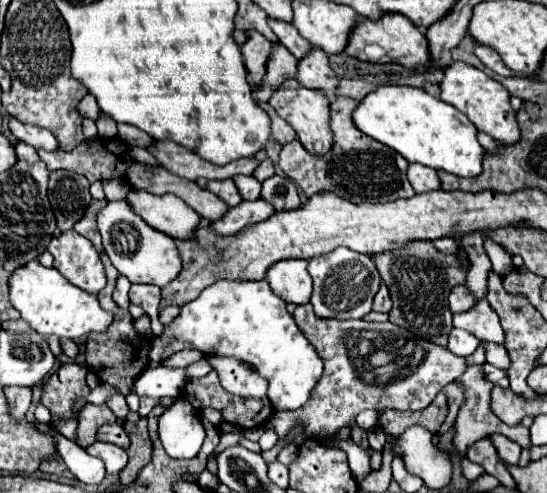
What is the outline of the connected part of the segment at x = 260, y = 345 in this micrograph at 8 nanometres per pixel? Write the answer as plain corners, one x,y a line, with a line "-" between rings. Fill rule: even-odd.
220,279
214,285
206,287
194,301
186,303
182,307
182,313
172,325
166,327
162,337
152,339
150,347
150,365
156,367
160,363
160,353
164,347
172,341
188,341
196,345
198,351
204,355
226,355
226,357
236,357
252,367
270,381
268,387
268,399
272,401
274,409
298,409
310,399
312,391
312,381
318,381
322,377
322,361
314,347
308,343
308,339
302,335
302,331
296,327
292,315
286,311
286,303
276,297
266,281
226,281

